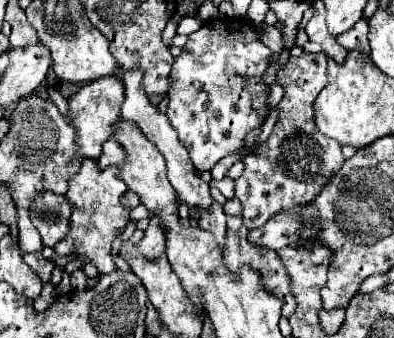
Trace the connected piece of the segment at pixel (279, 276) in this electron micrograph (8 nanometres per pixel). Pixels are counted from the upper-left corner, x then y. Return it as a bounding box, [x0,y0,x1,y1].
[224,199,296,317]

